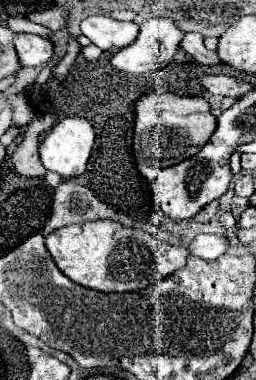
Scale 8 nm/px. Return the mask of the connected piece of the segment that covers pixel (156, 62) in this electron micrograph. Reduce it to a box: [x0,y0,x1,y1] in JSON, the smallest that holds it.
[111,18,183,74]

